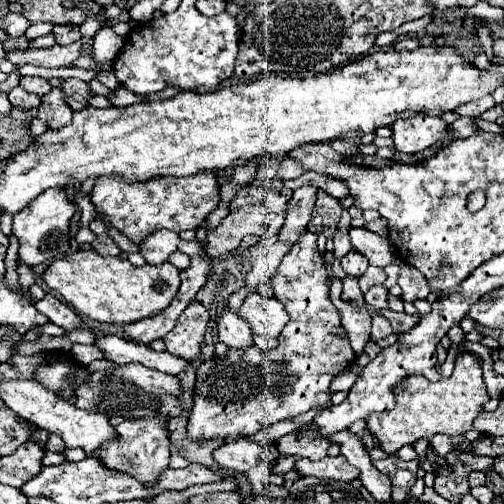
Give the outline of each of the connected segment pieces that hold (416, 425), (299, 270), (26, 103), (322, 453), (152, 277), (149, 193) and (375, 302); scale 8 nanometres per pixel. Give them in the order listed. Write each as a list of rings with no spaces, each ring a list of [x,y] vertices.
[[[464,352],[458,354],[454,372],[446,380],[430,382],[422,376],[404,378],[396,386],[396,406],[386,412],[370,414],[368,430],[378,438],[380,446],[388,454],[396,454],[404,444],[412,444],[420,438],[430,438],[434,434],[458,436],[472,430],[472,422],[482,412],[482,406],[490,400],[486,392],[486,384],[482,380],[482,366],[478,356]]]
[[[304,232],[302,238],[286,252],[276,274],[272,276],[272,284],[278,300],[286,306],[290,314],[290,322],[282,328],[278,336],[278,346],[274,350],[262,352],[258,346],[228,350],[226,356],[212,356],[204,360],[196,370],[194,384],[194,406],[188,416],[186,432],[192,442],[204,440],[232,440],[232,438],[248,438],[266,426],[272,426],[284,418],[292,418],[304,414],[316,406],[330,406],[332,390],[330,384],[334,376],[344,372],[354,362],[354,352],[350,348],[348,332],[342,326],[340,310],[330,302],[330,286],[328,274],[322,264],[316,236],[312,232]]]
[[[16,86],[12,92],[10,92],[10,102],[12,102],[12,106],[16,106],[16,108],[34,108],[34,106],[40,106],[40,98],[42,96],[38,96],[38,94],[30,94],[30,92],[26,92],[24,88],[20,88],[20,86]]]
[[[294,432],[282,436],[276,442],[276,448],[282,450],[282,454],[290,454],[296,458],[310,458],[310,460],[322,460],[328,456],[328,448],[332,442],[328,438],[296,438]]]
[[[94,248],[92,250],[78,250],[62,260],[56,260],[48,266],[48,270],[44,272],[44,282],[58,290],[60,296],[80,314],[98,320],[98,322],[108,322],[108,324],[130,324],[130,322],[138,322],[144,318],[150,318],[158,312],[162,312],[172,298],[176,296],[178,288],[180,288],[180,270],[174,264],[144,264],[144,266],[132,266],[128,260],[120,258],[120,256],[102,256],[98,254]]]
[[[202,172],[184,178],[158,176],[148,182],[132,182],[128,184],[124,176],[112,174],[96,180],[92,188],[92,202],[98,214],[104,214],[106,220],[116,226],[124,236],[128,236],[134,244],[142,242],[146,234],[158,228],[168,228],[174,232],[194,230],[220,202],[220,186],[212,172]]]
[[[376,284],[376,286],[372,286],[366,294],[364,294],[364,300],[368,302],[368,304],[372,304],[374,308],[386,308],[386,304],[388,304],[388,290],[386,290],[386,286],[382,286],[382,284]]]

